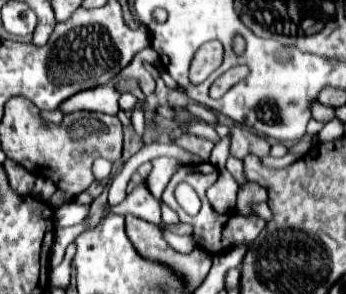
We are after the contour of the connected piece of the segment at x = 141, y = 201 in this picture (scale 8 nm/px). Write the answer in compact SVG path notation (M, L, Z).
M142 180L140 184L134 186L134 190L118 204L118 206L112 206L112 212L116 214L132 214L132 216L138 216L146 222L152 222L156 226L160 226L162 218L160 218L160 200L156 200L148 186L146 186L146 180Z

